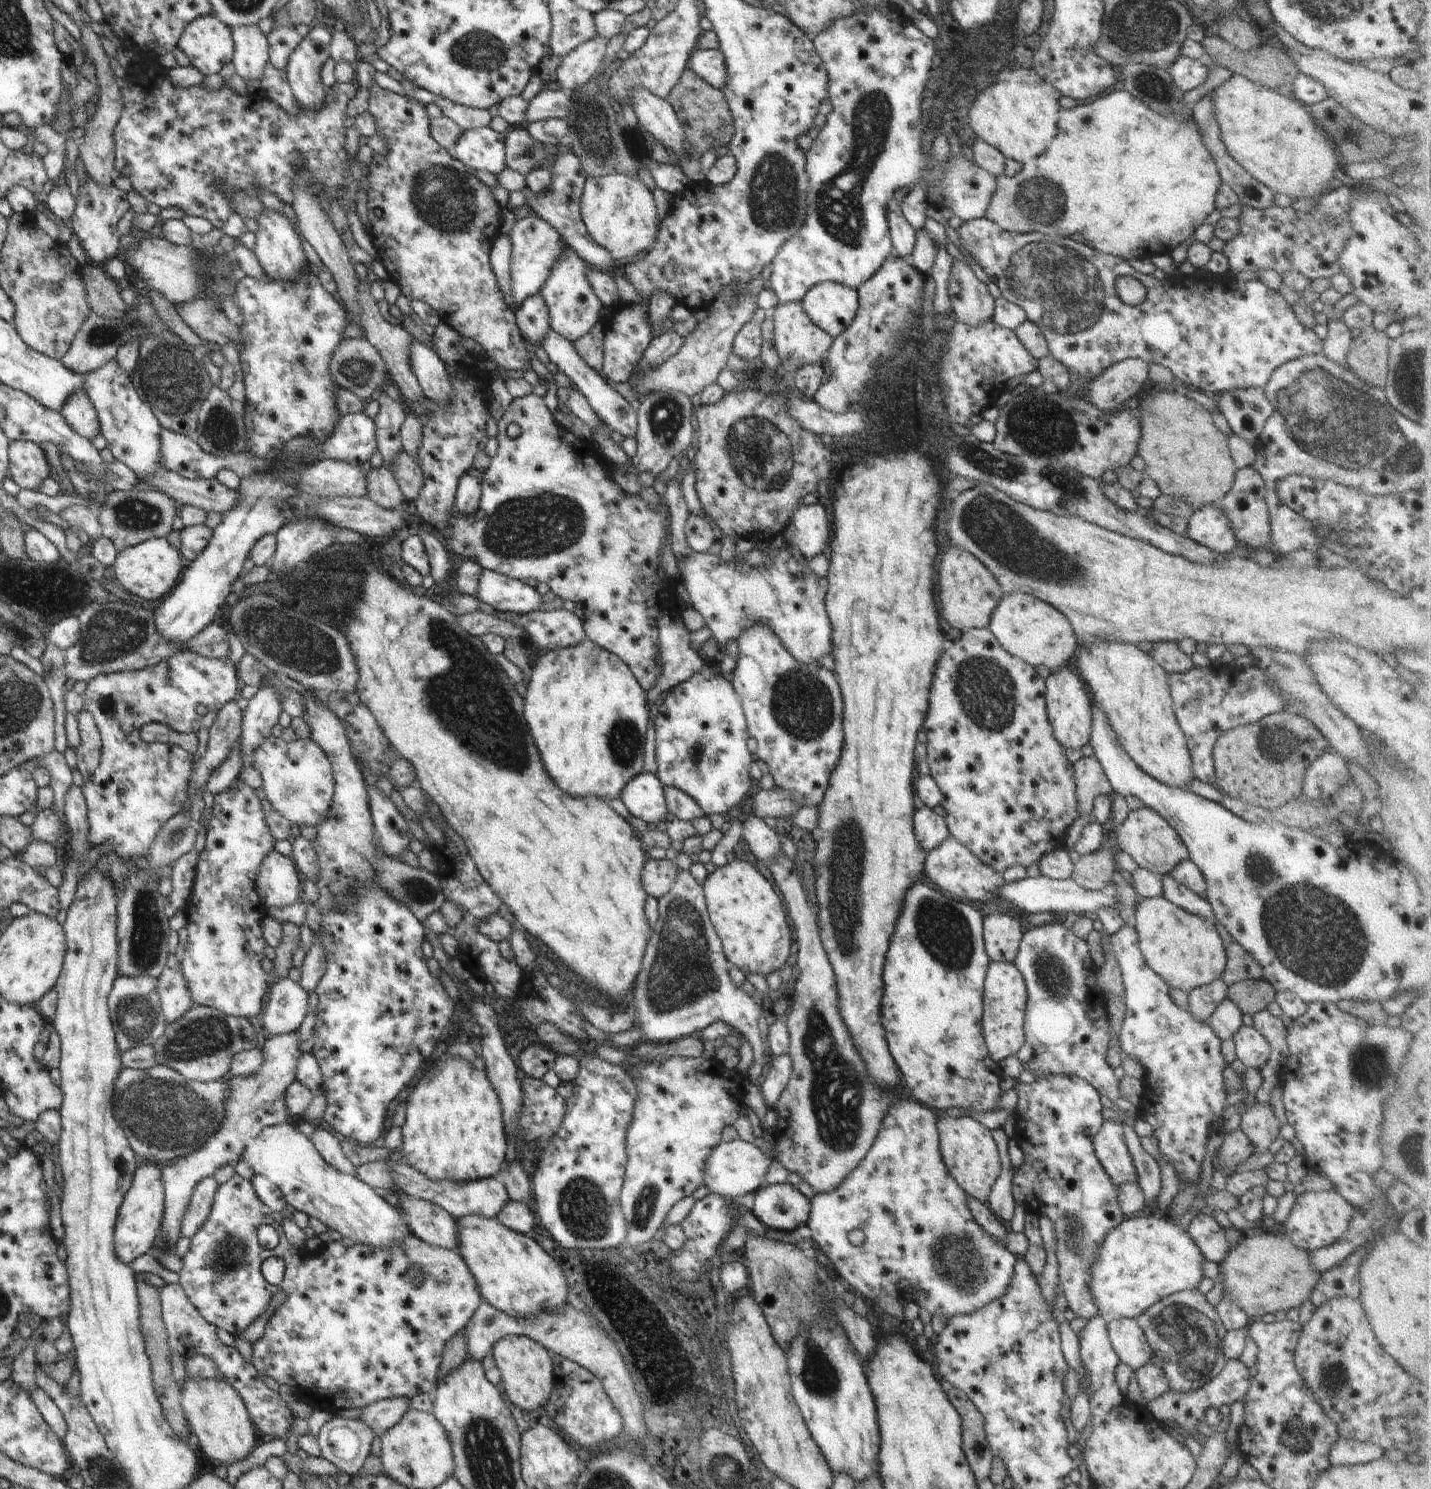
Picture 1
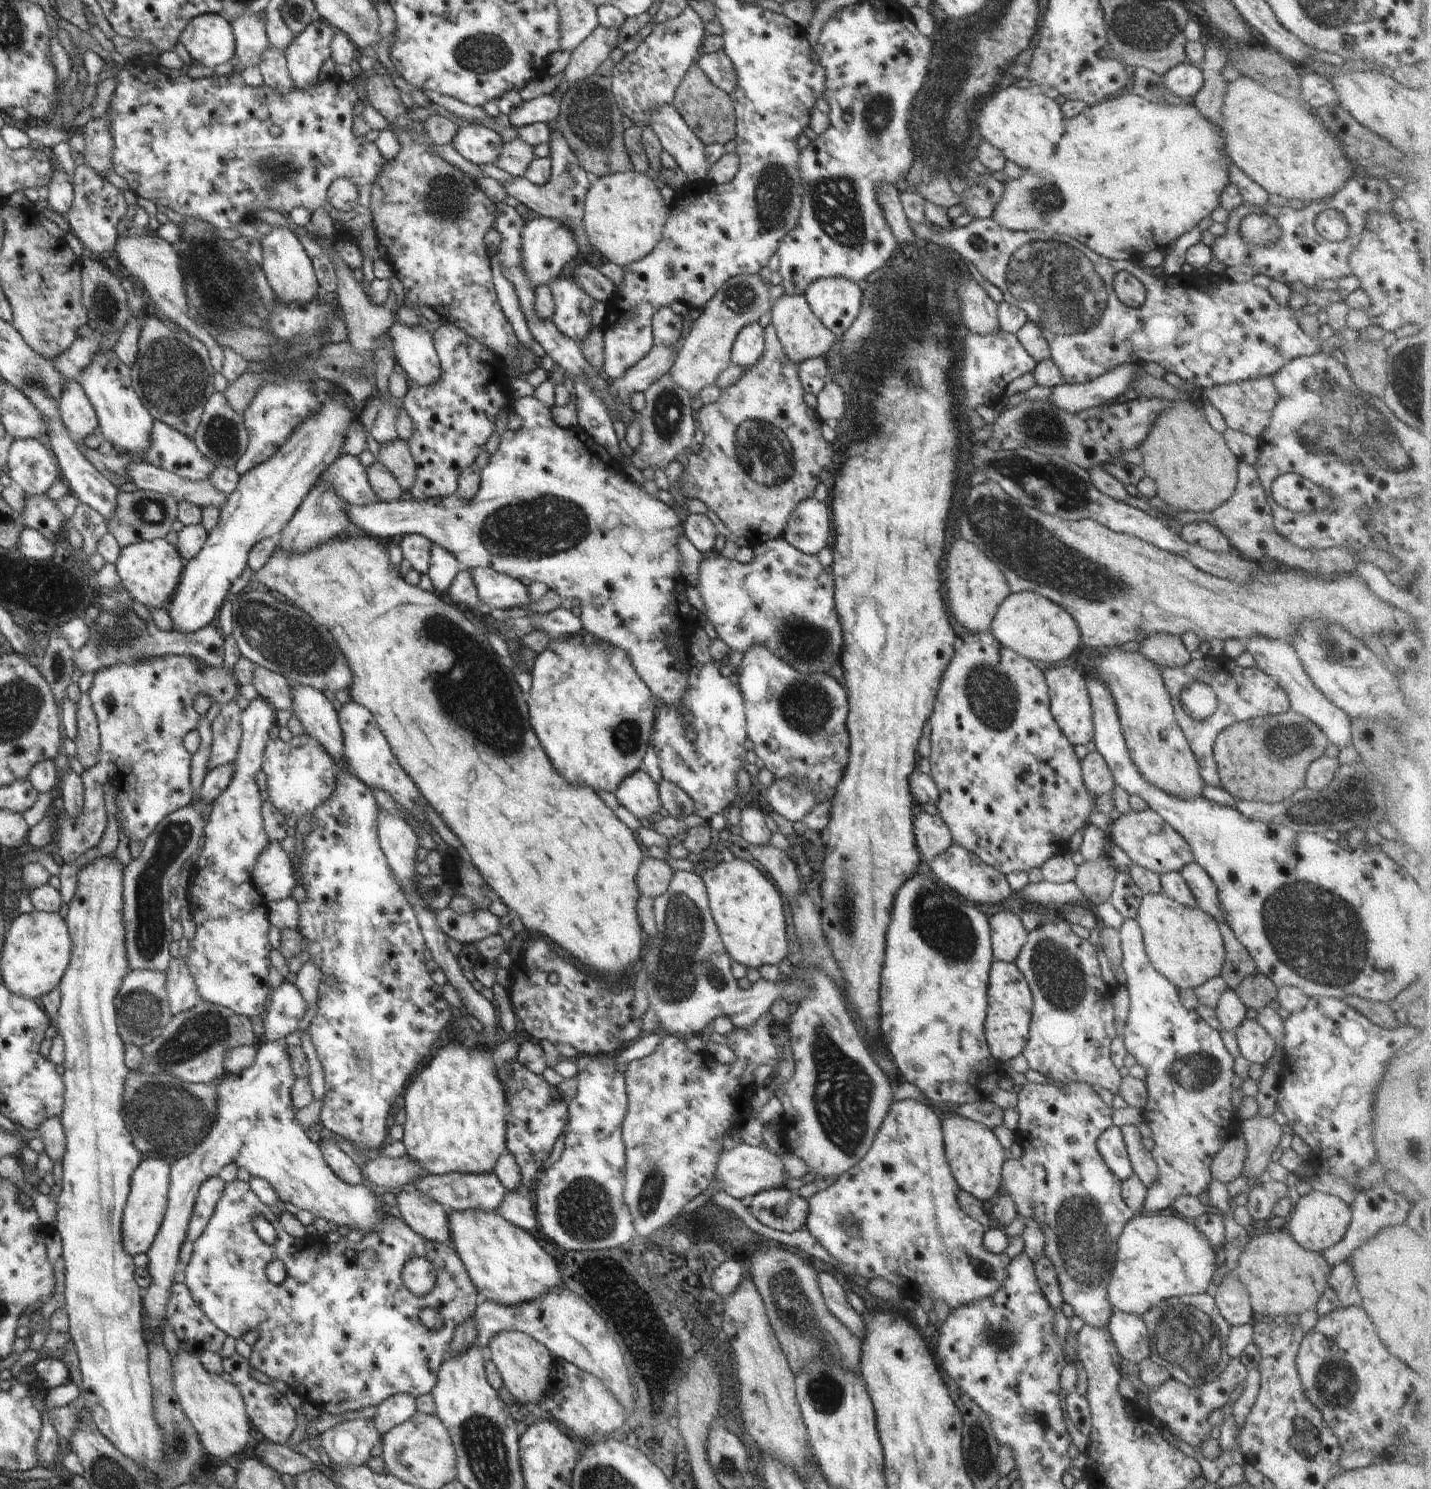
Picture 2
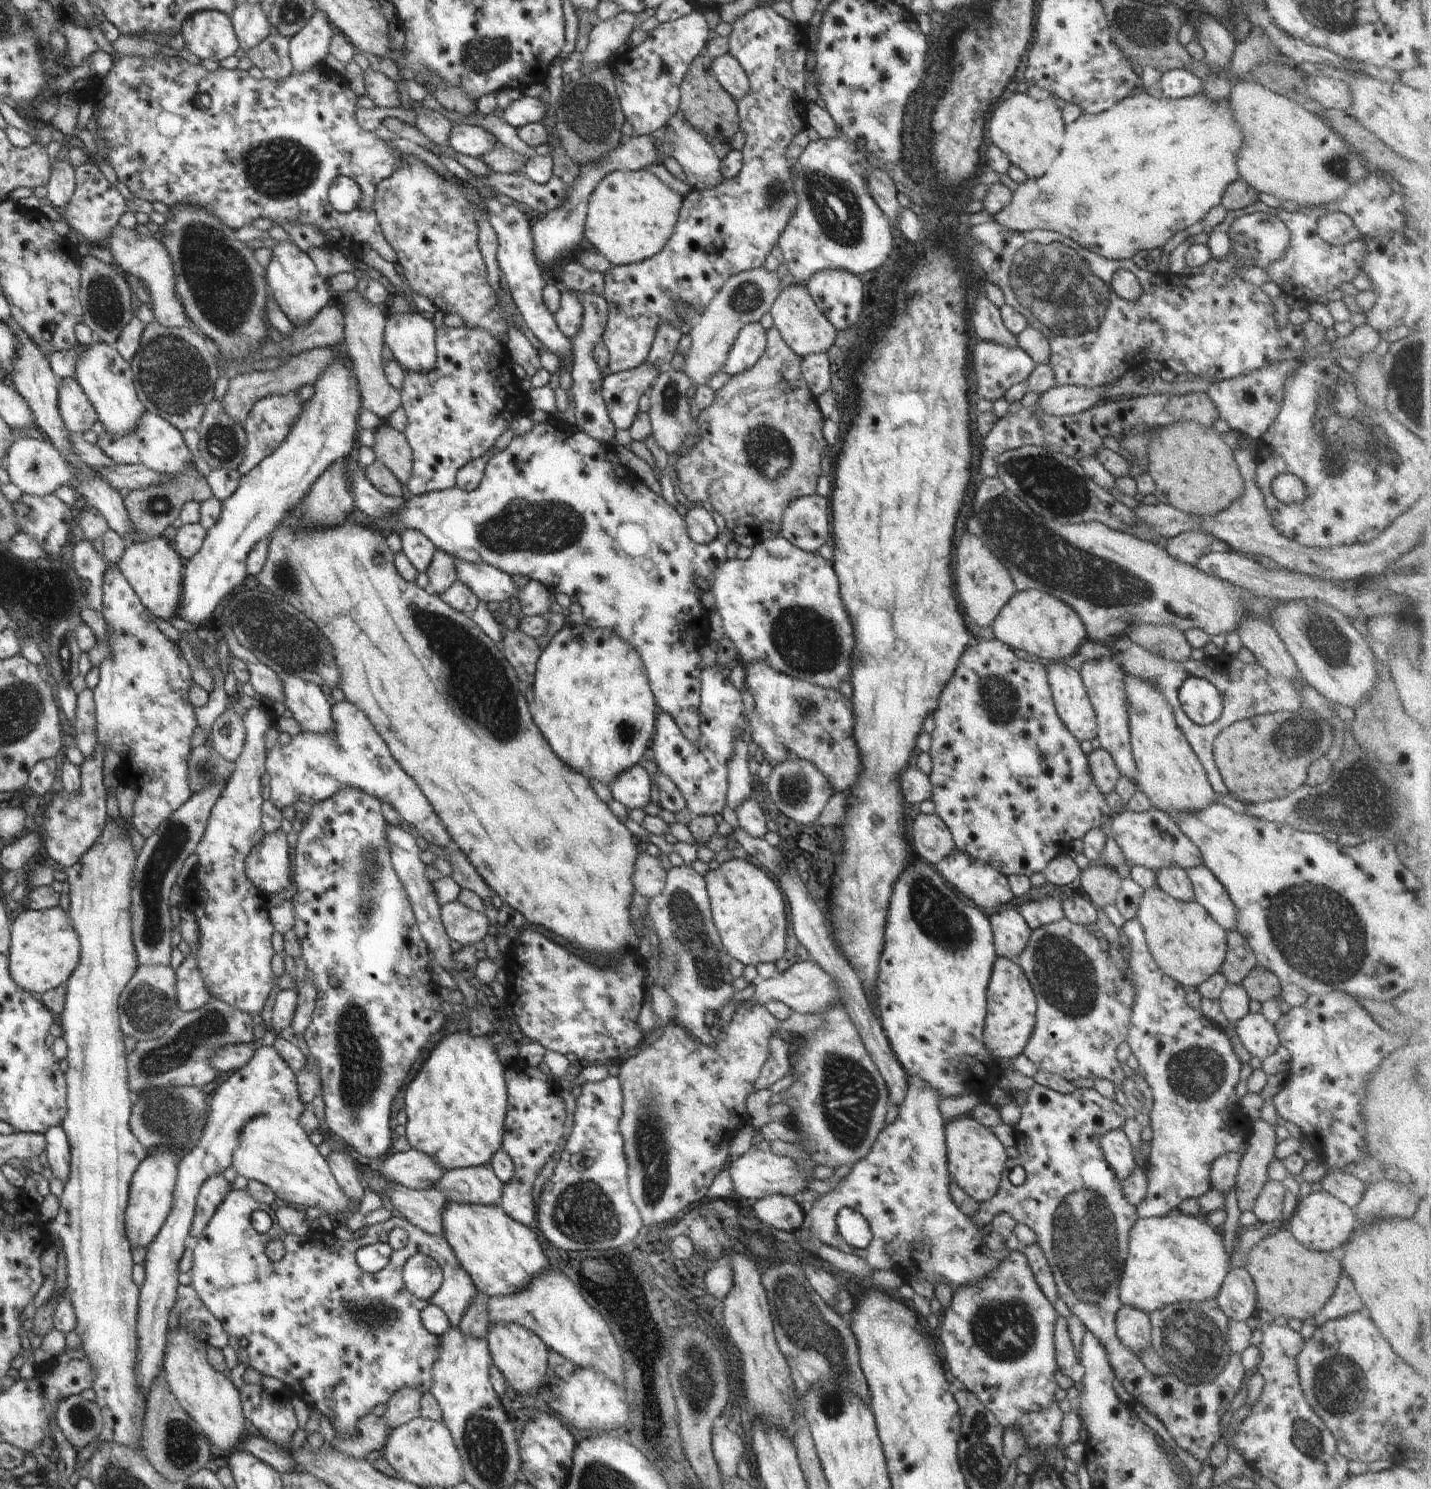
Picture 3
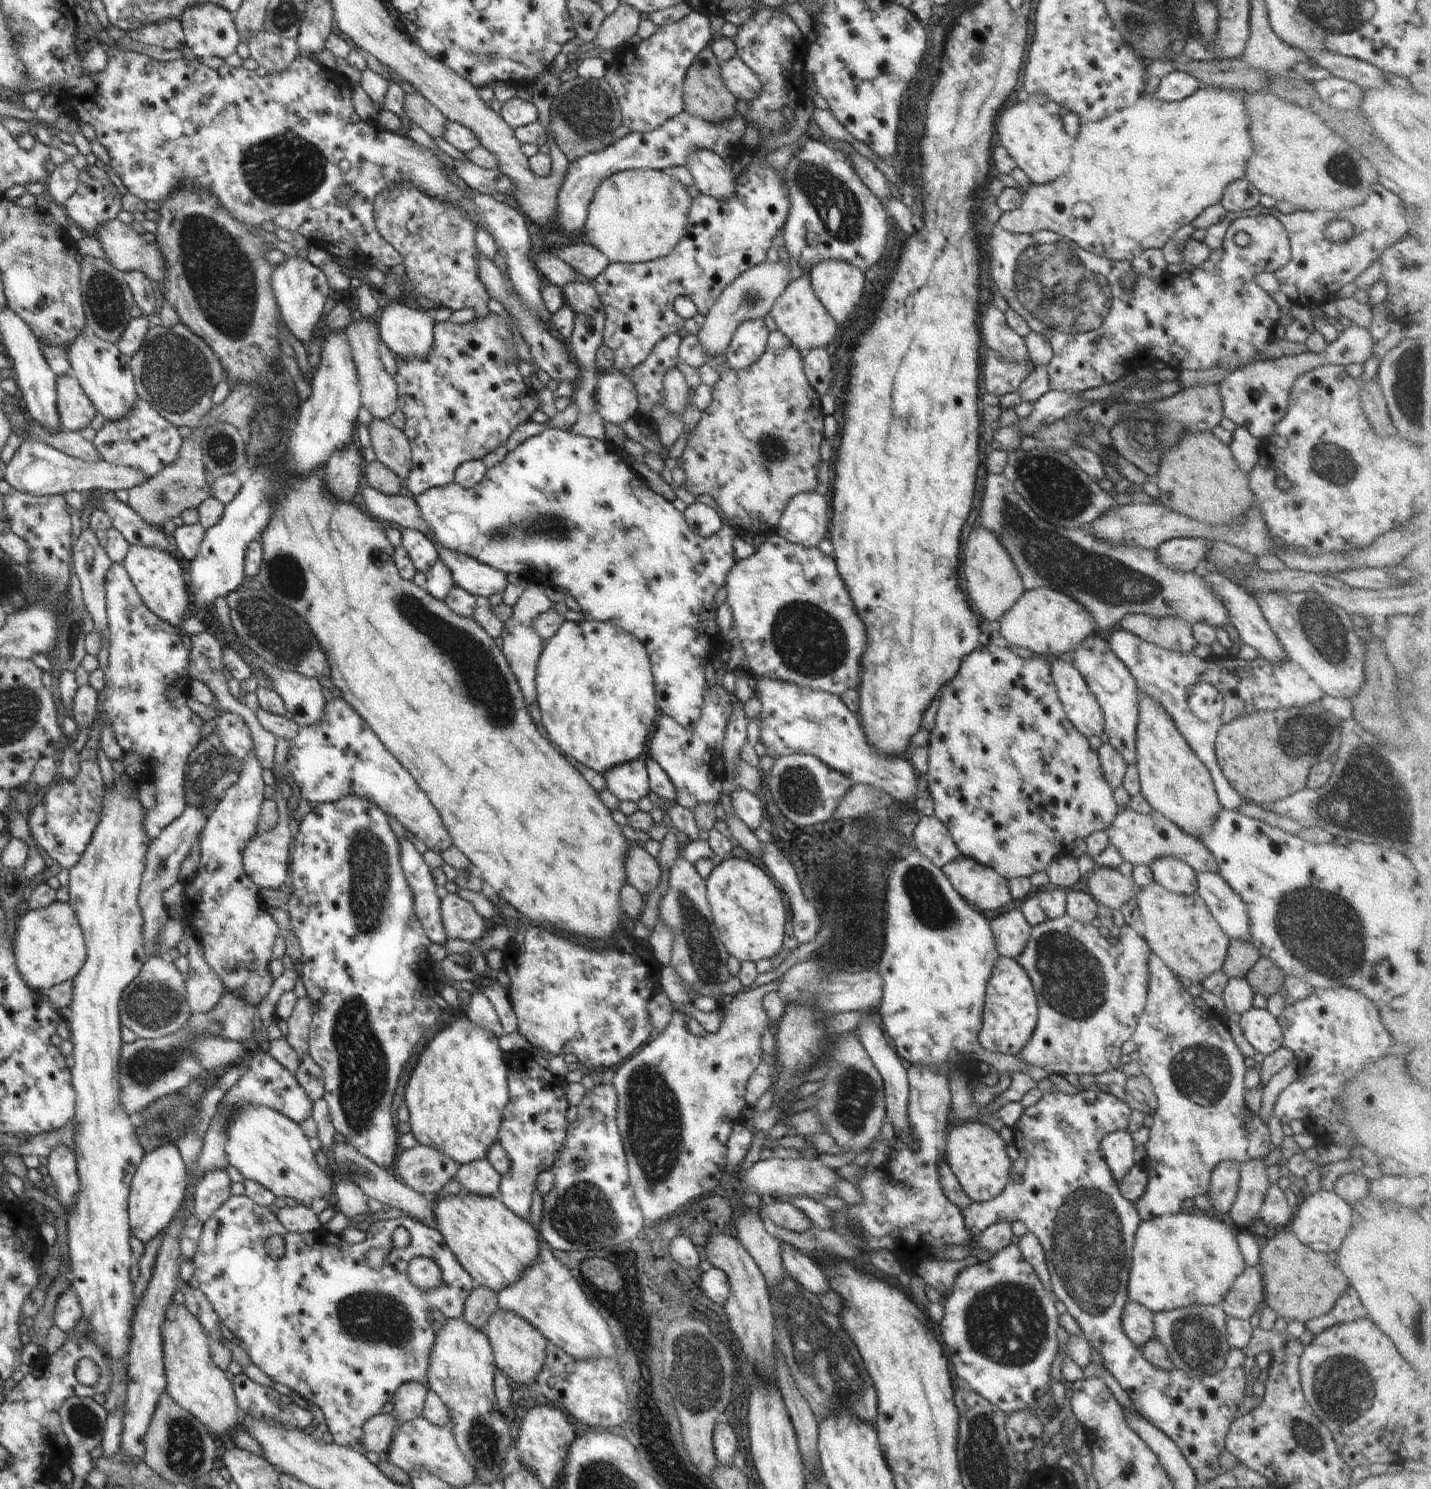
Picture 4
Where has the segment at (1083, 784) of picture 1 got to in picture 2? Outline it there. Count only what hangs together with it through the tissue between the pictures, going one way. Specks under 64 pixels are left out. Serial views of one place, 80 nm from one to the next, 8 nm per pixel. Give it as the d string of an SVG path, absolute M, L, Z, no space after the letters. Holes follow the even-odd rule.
M1091 748L1091 752L1081 760L1081 767L1084 784L1095 797L1113 794L1117 784L1107 767L1106 761L1098 751Z

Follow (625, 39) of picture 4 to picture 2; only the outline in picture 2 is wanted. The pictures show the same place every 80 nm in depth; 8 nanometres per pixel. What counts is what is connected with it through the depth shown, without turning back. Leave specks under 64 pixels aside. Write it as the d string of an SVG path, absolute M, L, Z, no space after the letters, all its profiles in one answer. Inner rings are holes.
M599 24L594 32L573 50L570 63L564 70L564 79L572 84L594 74L610 56L610 52L618 47L621 28L622 26L604 28Z

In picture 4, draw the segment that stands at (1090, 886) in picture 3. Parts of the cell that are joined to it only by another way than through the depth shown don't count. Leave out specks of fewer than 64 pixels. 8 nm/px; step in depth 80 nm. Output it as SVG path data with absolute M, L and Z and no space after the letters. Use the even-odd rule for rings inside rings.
M1094 866L1092 876L1088 878L1088 888L1098 904L1109 909L1121 909L1137 894L1135 883L1112 867Z

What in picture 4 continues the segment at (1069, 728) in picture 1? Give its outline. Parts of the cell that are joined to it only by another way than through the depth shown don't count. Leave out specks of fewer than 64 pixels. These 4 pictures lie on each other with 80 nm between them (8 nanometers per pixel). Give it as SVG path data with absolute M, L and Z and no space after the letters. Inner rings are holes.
M1060 657L1051 660L1050 668L1062 706L1076 730L1086 738L1104 736L1104 713L1077 668Z

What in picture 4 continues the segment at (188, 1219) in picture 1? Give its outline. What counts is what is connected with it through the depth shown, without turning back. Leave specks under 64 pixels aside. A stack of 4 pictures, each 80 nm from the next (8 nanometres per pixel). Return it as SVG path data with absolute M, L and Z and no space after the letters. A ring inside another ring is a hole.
M225 1169L206 1171L195 1186L193 1214L203 1224L219 1206L222 1206L231 1197L232 1182Z

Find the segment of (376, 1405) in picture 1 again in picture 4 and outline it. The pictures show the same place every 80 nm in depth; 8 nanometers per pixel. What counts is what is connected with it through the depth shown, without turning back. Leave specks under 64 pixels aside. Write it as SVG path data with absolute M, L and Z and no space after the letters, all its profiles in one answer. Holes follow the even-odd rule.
M408 1381L398 1387L393 1396L394 1409L391 1413L400 1424L421 1416L428 1391L429 1387L418 1381Z

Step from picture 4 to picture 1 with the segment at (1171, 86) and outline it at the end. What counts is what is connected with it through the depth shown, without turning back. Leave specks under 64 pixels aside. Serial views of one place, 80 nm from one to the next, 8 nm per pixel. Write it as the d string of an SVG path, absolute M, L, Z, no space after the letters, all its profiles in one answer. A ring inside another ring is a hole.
M1179 56L1174 64L1167 68L1172 82L1183 92L1194 90L1202 86L1209 77L1209 68L1202 61L1195 61L1190 57Z

